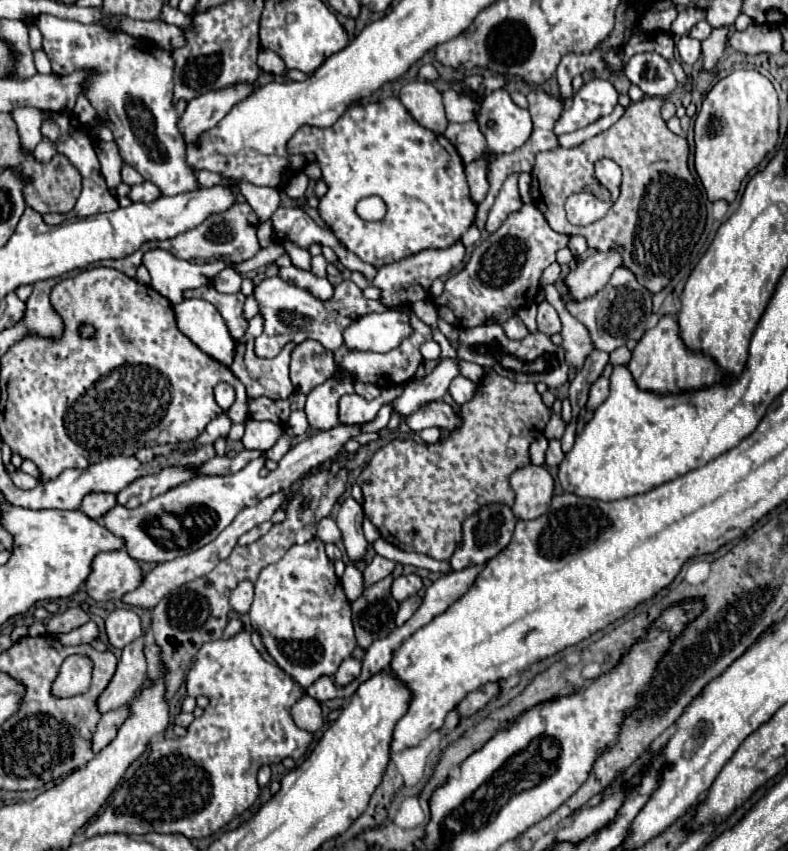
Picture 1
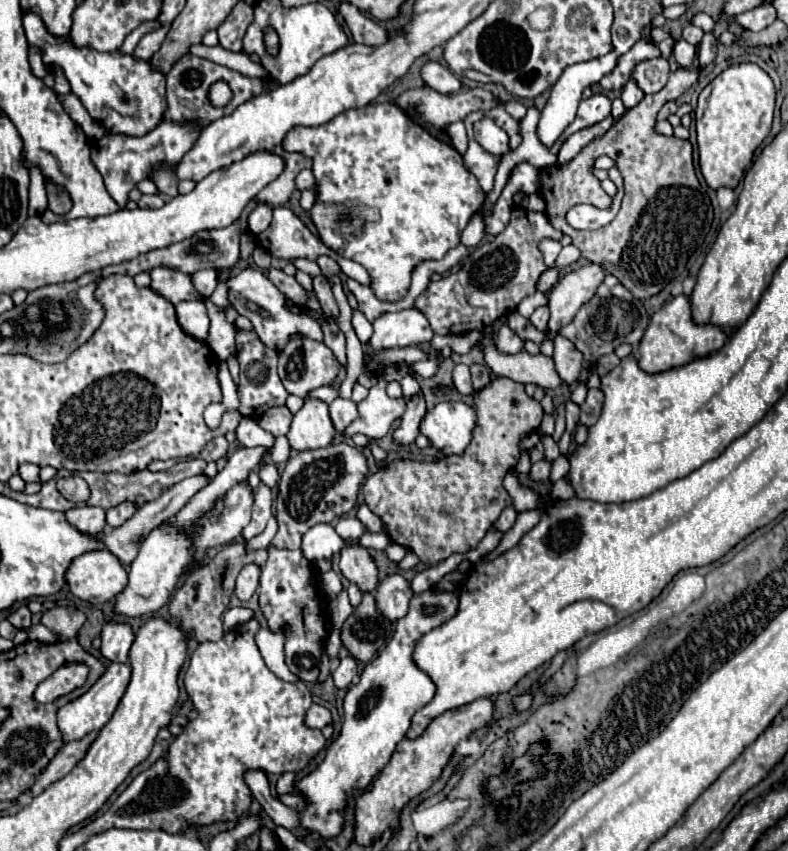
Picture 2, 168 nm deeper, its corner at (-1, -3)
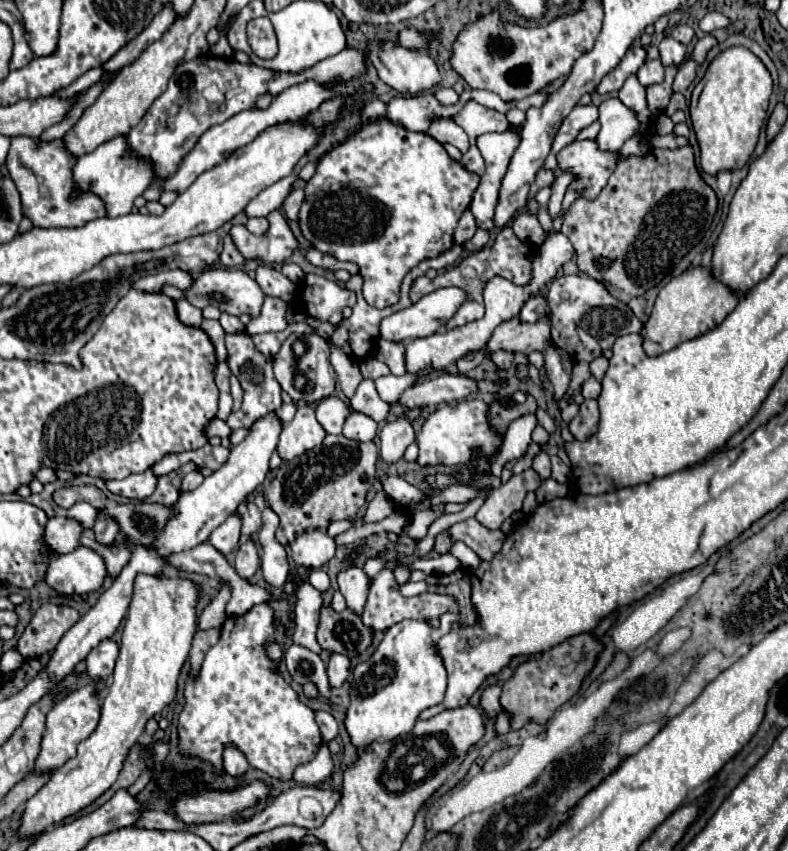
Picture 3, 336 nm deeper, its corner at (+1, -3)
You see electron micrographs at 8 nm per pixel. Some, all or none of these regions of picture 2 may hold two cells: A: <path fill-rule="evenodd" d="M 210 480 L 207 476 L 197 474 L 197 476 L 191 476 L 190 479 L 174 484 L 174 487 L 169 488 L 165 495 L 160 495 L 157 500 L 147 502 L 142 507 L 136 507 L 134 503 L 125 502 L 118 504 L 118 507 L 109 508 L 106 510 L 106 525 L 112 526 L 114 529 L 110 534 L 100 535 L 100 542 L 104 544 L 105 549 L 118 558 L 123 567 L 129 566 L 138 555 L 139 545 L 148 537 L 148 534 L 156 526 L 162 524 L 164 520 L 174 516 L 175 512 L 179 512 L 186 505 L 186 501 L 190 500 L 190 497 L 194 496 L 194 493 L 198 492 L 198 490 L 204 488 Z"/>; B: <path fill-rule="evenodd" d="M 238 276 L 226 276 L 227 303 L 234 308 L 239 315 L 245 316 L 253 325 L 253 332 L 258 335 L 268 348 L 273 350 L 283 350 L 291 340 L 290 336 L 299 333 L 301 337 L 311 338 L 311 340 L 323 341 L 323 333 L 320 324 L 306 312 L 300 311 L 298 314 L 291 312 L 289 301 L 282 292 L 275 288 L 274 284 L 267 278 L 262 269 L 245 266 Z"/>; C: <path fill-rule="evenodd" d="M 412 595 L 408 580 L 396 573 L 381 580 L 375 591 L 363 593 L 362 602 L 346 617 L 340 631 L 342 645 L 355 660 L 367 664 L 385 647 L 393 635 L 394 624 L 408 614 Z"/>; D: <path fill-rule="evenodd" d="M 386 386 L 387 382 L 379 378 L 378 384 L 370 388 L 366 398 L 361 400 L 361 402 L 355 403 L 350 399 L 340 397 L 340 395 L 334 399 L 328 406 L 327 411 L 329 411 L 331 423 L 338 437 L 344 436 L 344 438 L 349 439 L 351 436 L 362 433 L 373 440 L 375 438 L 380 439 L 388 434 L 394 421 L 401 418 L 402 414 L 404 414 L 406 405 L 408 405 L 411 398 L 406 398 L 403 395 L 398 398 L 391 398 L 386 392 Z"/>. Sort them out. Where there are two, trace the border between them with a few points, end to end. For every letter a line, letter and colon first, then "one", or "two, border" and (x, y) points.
A: two, border (137, 507), (124, 523), (114, 528)
B: one
C: two, border (373, 592), (377, 611), (393, 624)
D: two, border (357, 403), (357, 416), (342, 432), (343, 435)

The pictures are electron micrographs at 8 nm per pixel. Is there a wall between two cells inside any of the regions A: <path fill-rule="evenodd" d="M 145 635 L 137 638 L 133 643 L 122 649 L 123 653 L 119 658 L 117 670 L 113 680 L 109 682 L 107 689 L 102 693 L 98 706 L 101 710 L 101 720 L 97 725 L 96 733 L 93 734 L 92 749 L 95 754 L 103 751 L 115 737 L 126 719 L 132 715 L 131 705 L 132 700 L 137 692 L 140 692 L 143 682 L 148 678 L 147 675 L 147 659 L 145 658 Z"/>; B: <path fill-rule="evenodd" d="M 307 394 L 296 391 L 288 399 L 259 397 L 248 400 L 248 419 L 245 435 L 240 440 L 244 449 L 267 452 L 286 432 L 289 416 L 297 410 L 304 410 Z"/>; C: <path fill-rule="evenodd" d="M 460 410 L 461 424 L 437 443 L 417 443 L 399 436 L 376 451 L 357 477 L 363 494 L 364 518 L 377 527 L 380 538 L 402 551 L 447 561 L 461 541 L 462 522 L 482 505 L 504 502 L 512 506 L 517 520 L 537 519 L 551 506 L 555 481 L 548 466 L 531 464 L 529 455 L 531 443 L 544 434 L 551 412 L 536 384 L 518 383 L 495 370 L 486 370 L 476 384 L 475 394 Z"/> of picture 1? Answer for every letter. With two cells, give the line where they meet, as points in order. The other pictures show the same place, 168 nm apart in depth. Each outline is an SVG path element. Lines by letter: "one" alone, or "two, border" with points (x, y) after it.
A: two, border (131, 702), (121, 704), (116, 708), (101, 713)
B: two, border (248, 418), (271, 420), (284, 429)
C: two, border (530, 464), (518, 468), (509, 478), (509, 485), (513, 492), (512, 505)

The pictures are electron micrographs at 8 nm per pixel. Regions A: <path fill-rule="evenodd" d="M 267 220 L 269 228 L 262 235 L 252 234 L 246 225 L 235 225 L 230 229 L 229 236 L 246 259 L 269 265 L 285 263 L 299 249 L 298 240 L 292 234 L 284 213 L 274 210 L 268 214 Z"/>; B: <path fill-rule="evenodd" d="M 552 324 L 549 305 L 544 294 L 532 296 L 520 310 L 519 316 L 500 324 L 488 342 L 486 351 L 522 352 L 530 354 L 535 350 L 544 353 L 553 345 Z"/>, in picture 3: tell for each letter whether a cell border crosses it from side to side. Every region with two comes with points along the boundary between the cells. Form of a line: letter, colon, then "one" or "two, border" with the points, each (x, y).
A: one
B: two, border (549, 314), (533, 322), (524, 321), (519, 316)

